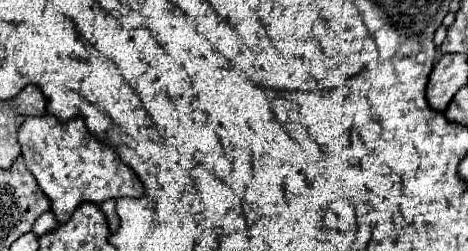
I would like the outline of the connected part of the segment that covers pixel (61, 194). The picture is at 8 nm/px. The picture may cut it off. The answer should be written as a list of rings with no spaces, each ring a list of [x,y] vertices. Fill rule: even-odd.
[[[51,113],[29,117],[19,127],[17,139],[25,165],[35,175],[43,193],[51,199],[51,211],[59,223],[65,223],[77,205],[85,201],[103,203],[105,199],[143,195],[143,183],[137,173],[117,157],[113,145],[89,133],[83,117],[73,117],[69,121],[59,121]]]

